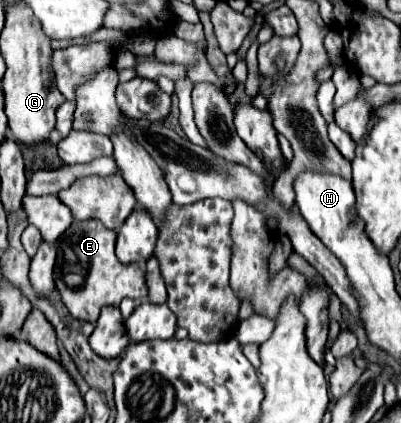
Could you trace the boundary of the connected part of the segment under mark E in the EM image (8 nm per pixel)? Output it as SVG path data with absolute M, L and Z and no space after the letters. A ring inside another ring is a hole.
M99 220L73 222L69 230L55 242L57 262L53 270L55 288L67 306L69 314L77 320L95 322L103 306L119 306L123 298L145 298L147 286L145 276L139 264L121 264L115 256L115 238L113 230L103 228Z

